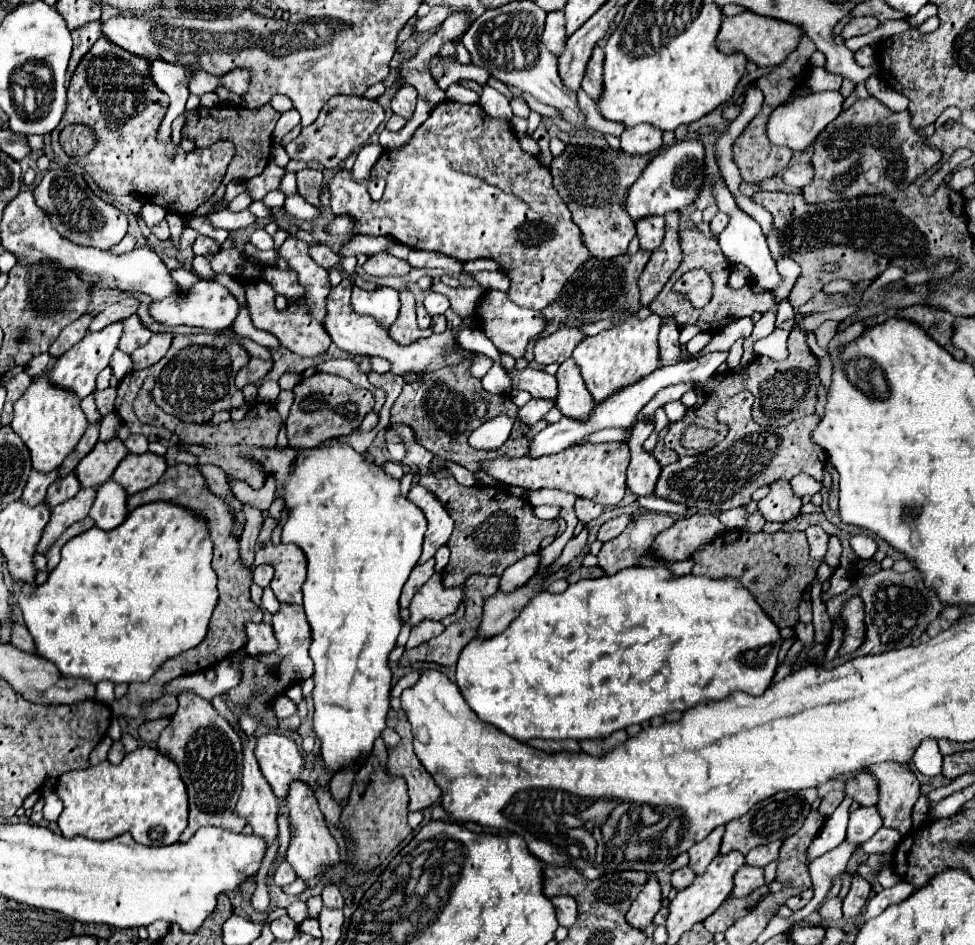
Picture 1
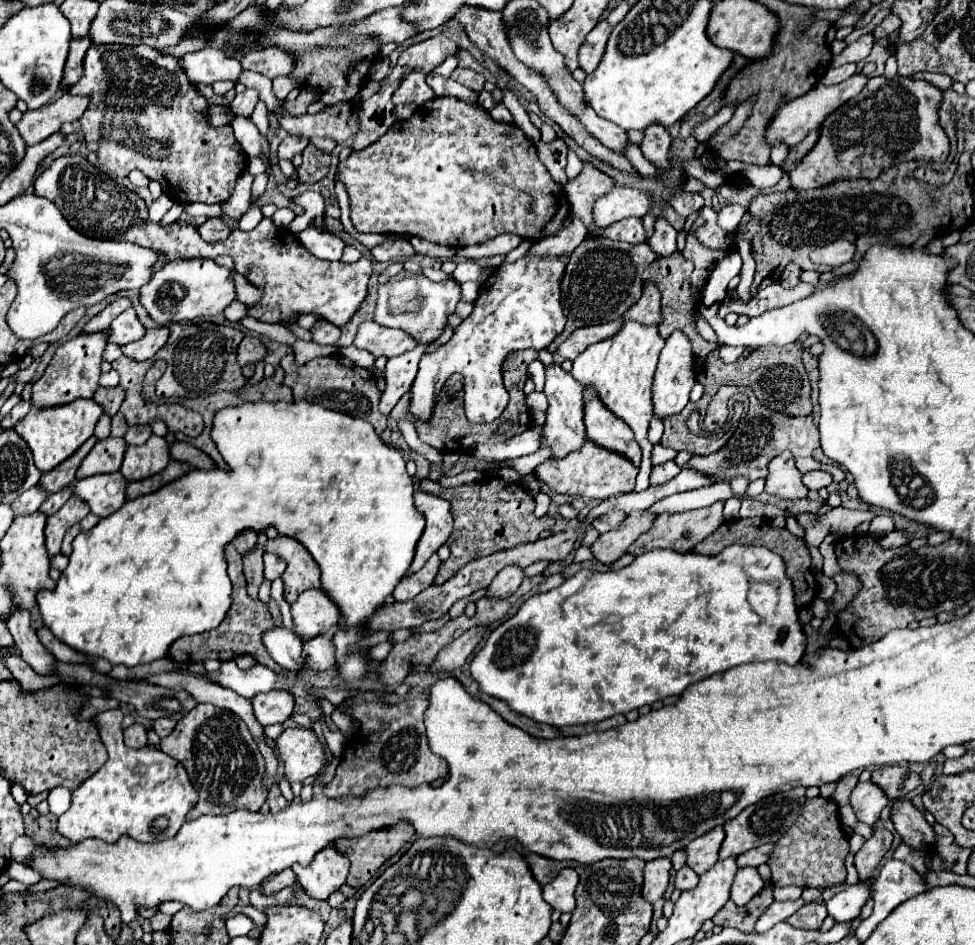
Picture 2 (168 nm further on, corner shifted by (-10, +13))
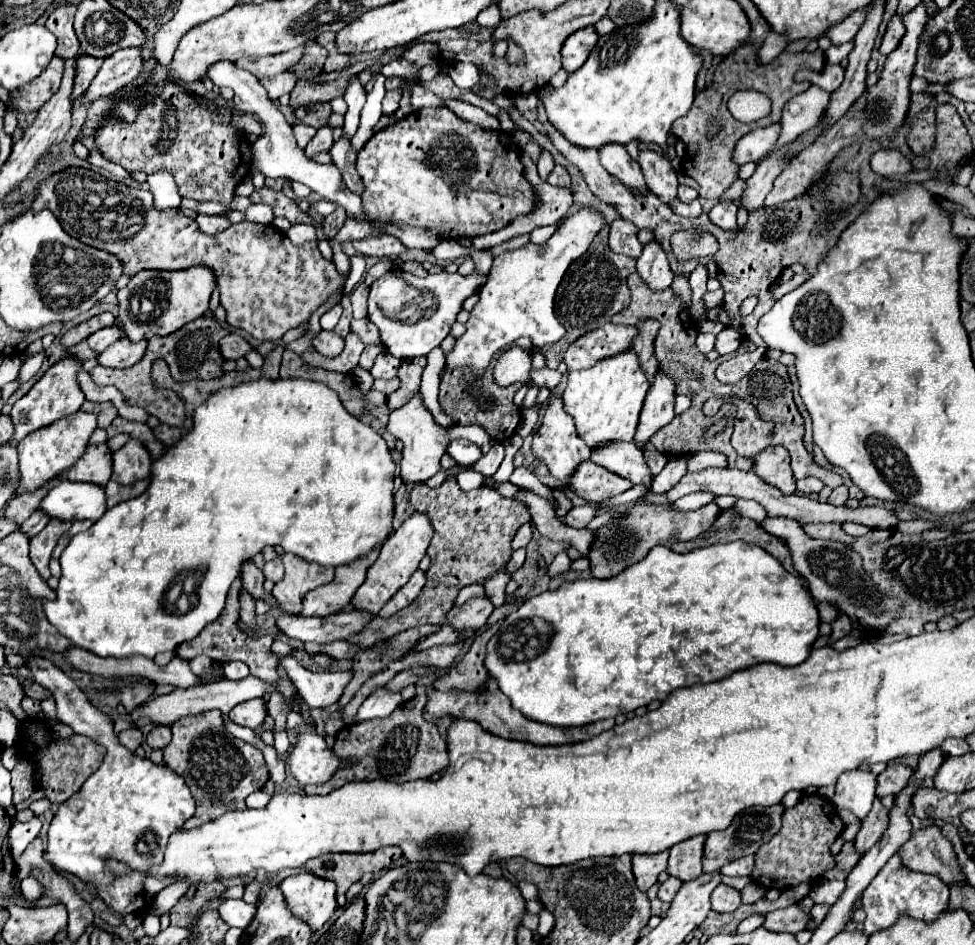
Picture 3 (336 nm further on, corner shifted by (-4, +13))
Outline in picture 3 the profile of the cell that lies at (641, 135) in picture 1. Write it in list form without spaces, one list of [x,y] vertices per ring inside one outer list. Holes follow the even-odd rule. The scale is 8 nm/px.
[[[648,149],[640,153],[640,167],[646,177],[648,191],[656,195],[664,205],[672,205],[678,189],[678,175],[672,165],[662,155]]]

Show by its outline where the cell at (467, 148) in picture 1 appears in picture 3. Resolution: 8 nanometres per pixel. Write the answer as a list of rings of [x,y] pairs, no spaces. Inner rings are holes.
[[[448,107],[420,109],[406,119],[374,133],[358,153],[358,175],[364,183],[362,207],[366,215],[384,221],[412,223],[412,227],[434,227],[442,239],[478,237],[506,227],[514,217],[532,211],[538,197],[522,175],[520,149],[510,133],[488,131],[462,121]]]

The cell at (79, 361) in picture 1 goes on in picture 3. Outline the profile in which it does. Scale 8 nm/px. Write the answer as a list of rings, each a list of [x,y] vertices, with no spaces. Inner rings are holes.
[[[64,357],[60,363],[52,365],[44,377],[20,399],[14,403],[12,407],[12,423],[14,423],[14,435],[10,439],[12,445],[18,445],[28,433],[40,429],[40,427],[46,427],[46,425],[52,425],[54,421],[62,419],[62,417],[68,417],[72,413],[76,413],[82,403],[84,403],[84,393],[80,391],[78,387],[78,381],[76,381],[76,371],[82,369],[82,363],[76,361],[76,359],[70,359],[70,357]]]

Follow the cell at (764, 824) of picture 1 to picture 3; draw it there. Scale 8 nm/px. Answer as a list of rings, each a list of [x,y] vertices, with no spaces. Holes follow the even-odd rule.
[[[780,803],[774,805],[774,807],[750,807],[742,813],[738,813],[728,829],[708,833],[706,841],[704,841],[704,855],[702,855],[704,873],[718,871],[722,865],[730,863],[734,859],[740,859],[744,855],[754,855],[758,851],[758,845],[768,843],[780,831],[782,813],[784,813],[784,807]]]

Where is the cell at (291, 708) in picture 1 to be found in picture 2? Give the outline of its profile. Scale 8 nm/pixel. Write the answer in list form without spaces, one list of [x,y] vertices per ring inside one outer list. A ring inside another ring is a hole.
[[[288,691],[260,693],[252,699],[252,705],[256,719],[260,719],[264,727],[272,723],[284,723],[294,713],[294,697],[292,693],[288,695]]]

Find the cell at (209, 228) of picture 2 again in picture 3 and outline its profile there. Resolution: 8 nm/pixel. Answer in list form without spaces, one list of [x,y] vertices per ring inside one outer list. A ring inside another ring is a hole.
[[[198,215],[196,223],[200,225],[200,231],[204,231],[208,235],[216,235],[232,225],[226,215]]]

